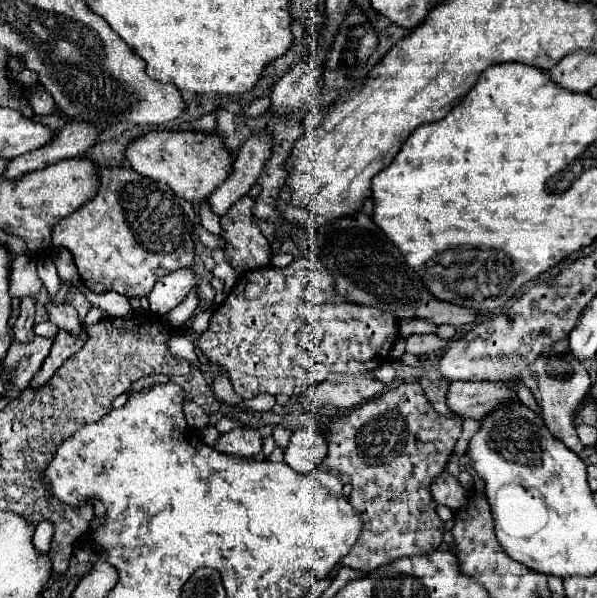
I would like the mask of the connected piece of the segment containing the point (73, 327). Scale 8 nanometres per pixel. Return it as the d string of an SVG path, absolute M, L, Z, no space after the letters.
M48 303L46 309L48 309L48 317L54 325L68 331L72 337L78 337L82 333L82 323L76 315L76 309L70 303L62 303L62 305Z

